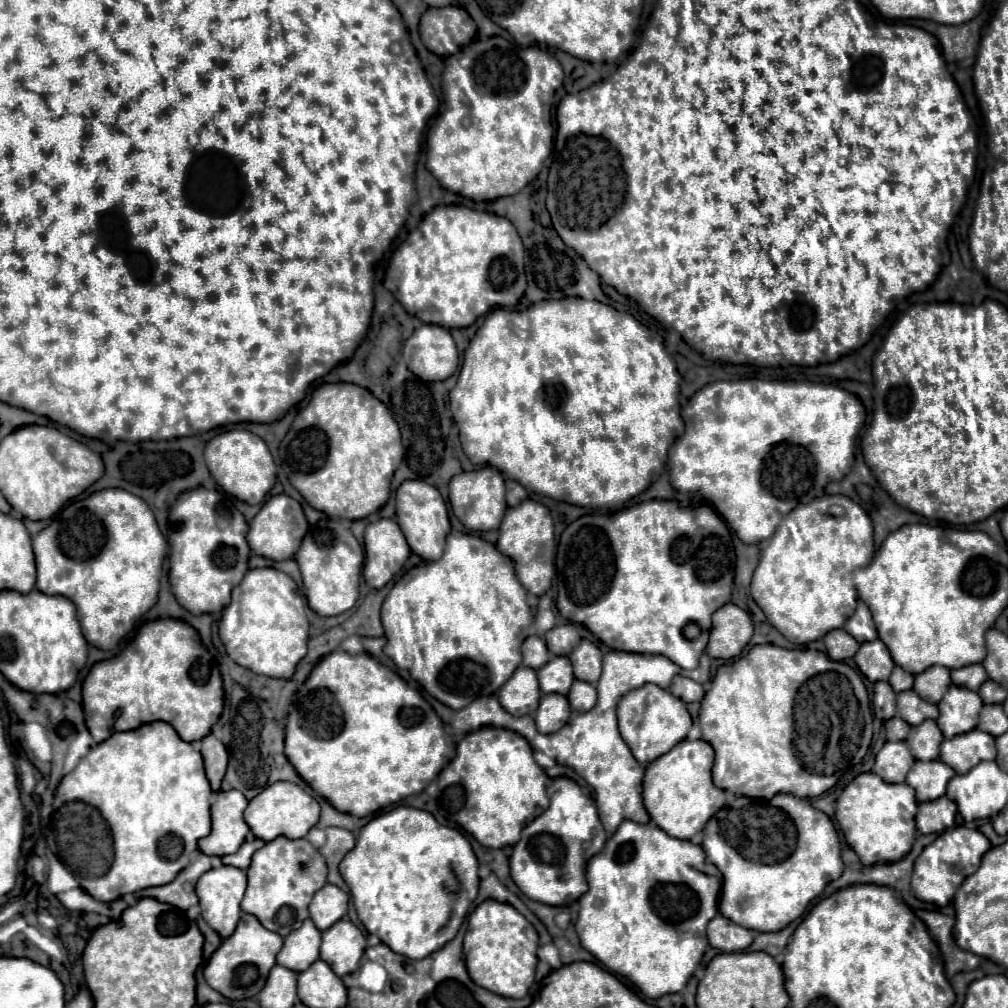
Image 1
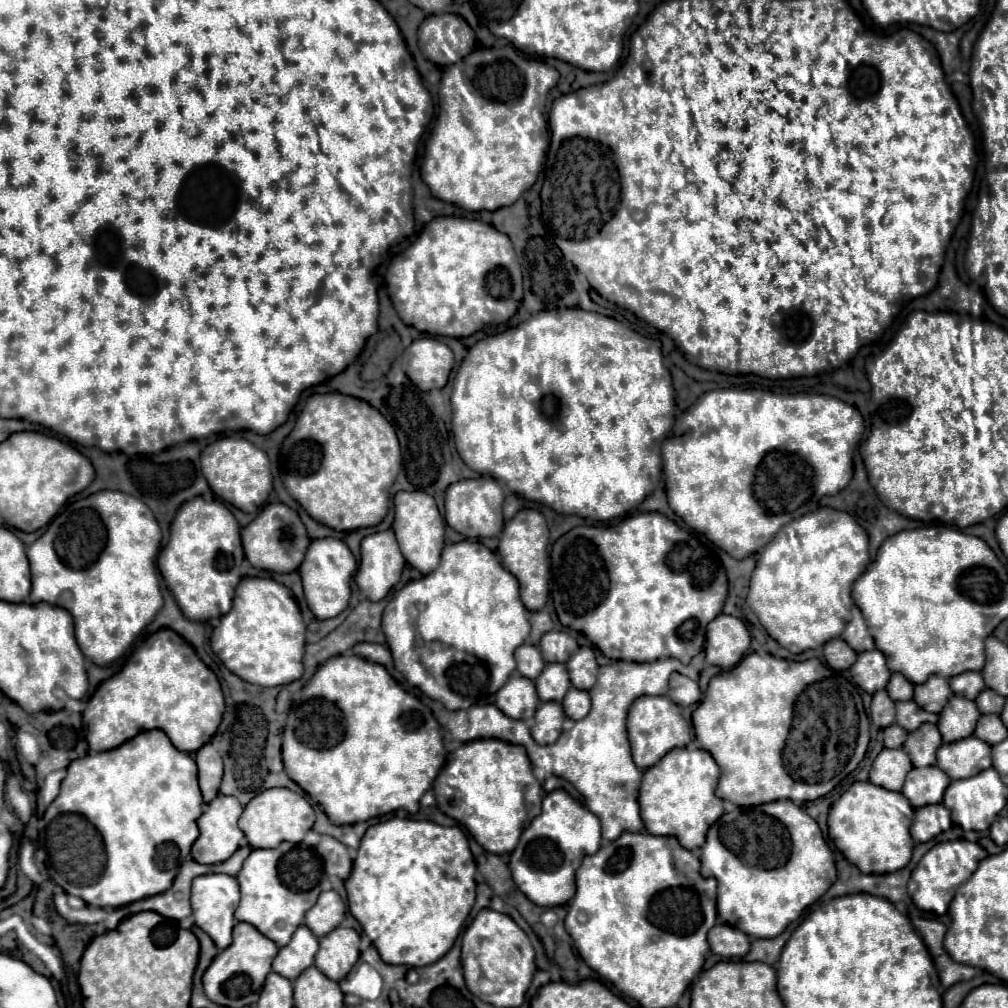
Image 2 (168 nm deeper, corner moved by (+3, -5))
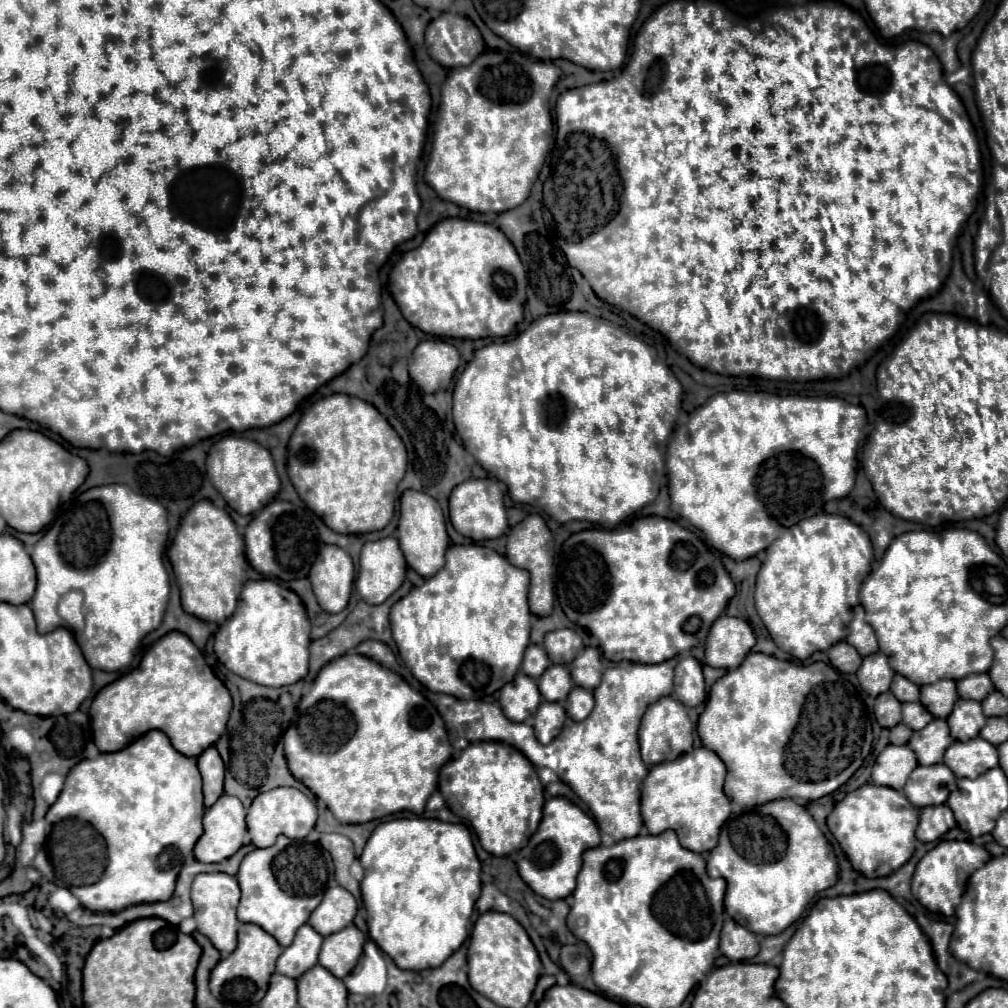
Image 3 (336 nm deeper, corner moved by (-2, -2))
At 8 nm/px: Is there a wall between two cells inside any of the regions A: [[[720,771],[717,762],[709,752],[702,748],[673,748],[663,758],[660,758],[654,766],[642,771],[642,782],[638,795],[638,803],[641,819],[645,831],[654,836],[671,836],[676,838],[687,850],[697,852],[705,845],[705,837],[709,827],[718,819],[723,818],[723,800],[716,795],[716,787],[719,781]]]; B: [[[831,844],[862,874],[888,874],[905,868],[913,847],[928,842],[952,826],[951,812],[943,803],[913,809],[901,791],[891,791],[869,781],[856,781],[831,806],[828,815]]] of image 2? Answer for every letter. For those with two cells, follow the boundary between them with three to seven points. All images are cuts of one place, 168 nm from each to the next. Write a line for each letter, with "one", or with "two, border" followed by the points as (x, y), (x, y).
A: one
B: two, border (915, 809), (909, 828), (909, 833), (915, 843)

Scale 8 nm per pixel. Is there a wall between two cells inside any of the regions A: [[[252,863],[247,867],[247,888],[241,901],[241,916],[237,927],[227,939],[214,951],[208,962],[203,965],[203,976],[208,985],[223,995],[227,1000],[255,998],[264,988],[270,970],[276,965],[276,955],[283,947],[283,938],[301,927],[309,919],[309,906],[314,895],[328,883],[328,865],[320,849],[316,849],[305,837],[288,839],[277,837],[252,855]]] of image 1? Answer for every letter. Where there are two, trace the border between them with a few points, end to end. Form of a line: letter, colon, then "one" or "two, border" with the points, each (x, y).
A: two, border (241, 912), (252, 914), (264, 926), (269, 930), (273, 930), (282, 938)

